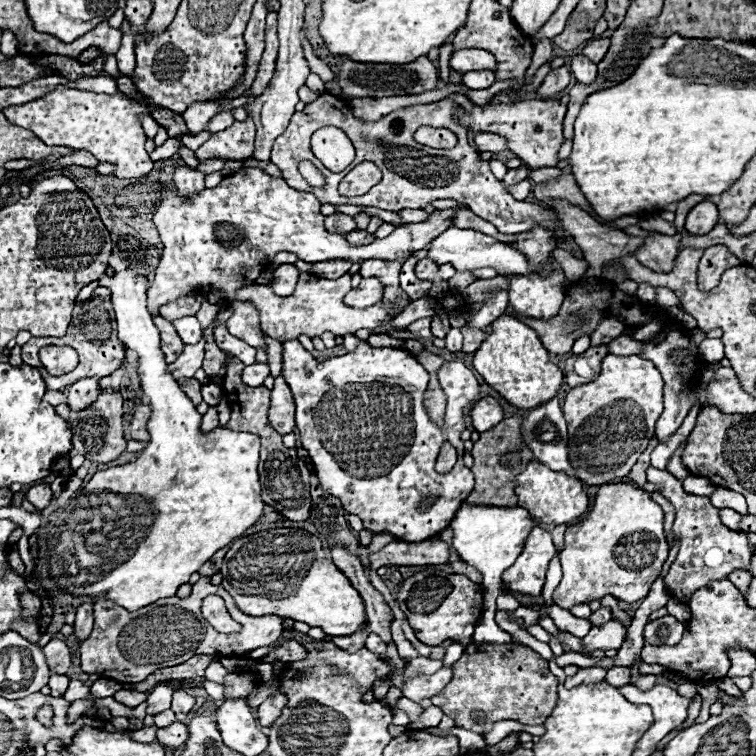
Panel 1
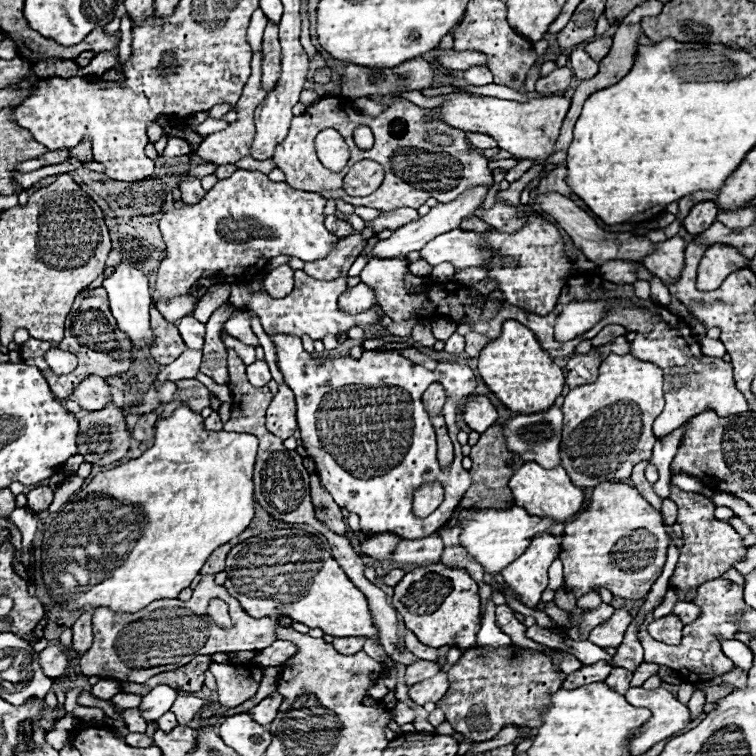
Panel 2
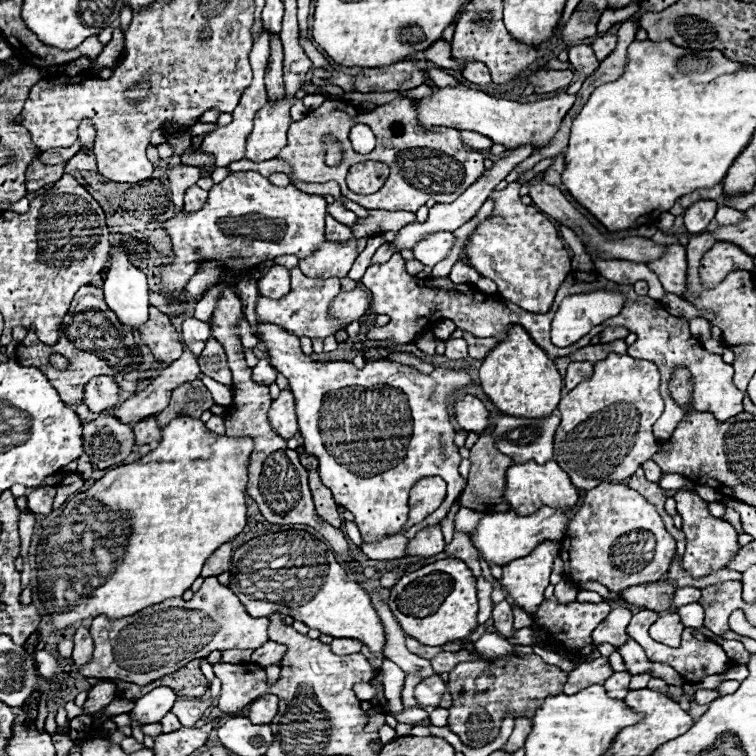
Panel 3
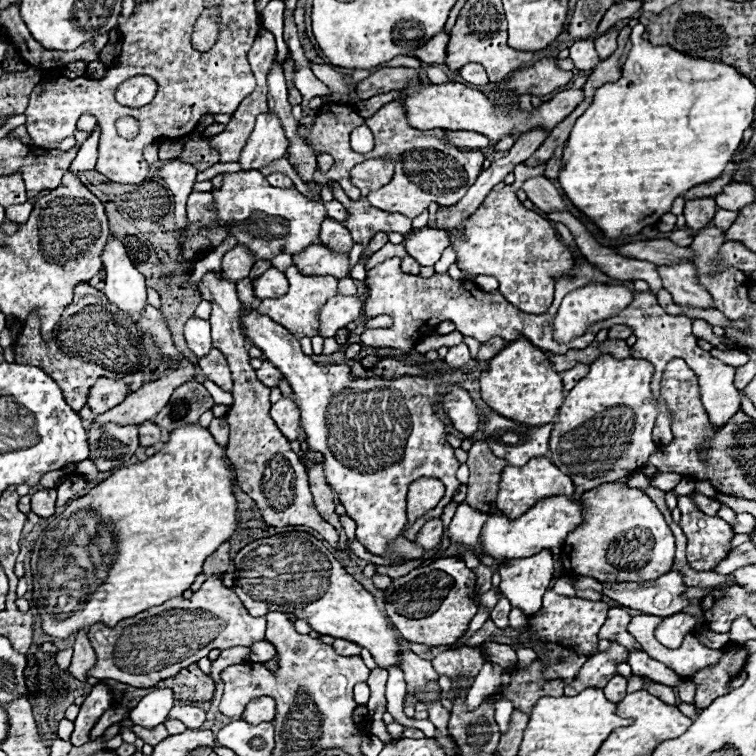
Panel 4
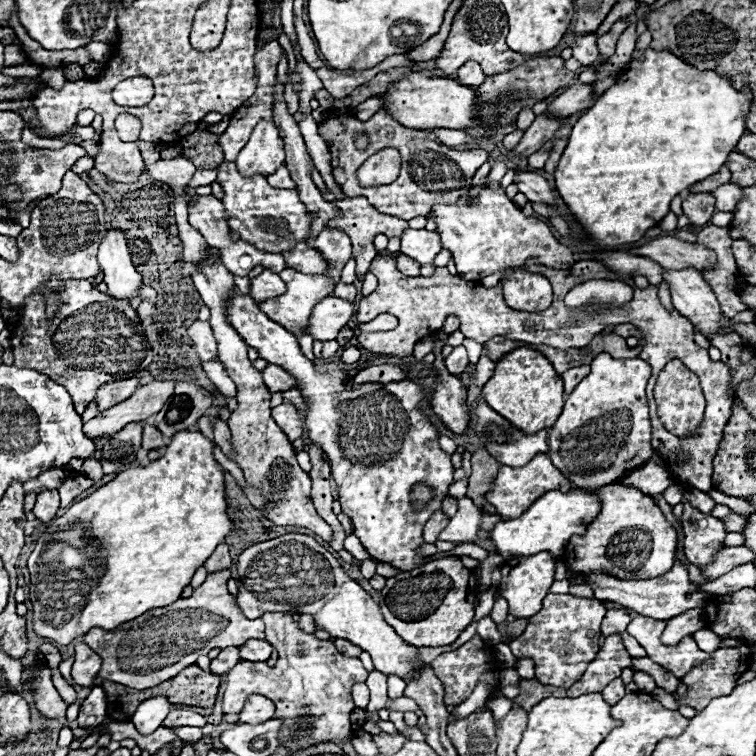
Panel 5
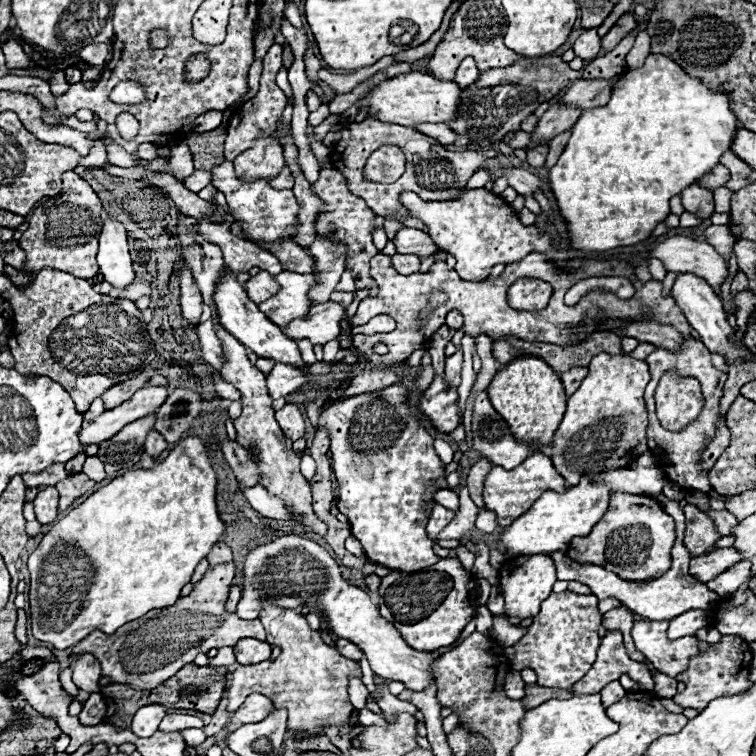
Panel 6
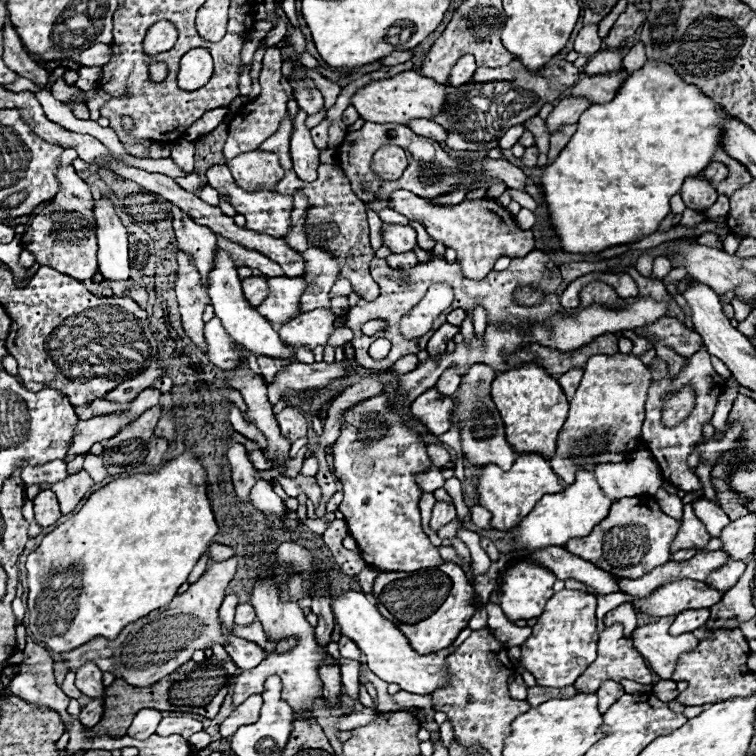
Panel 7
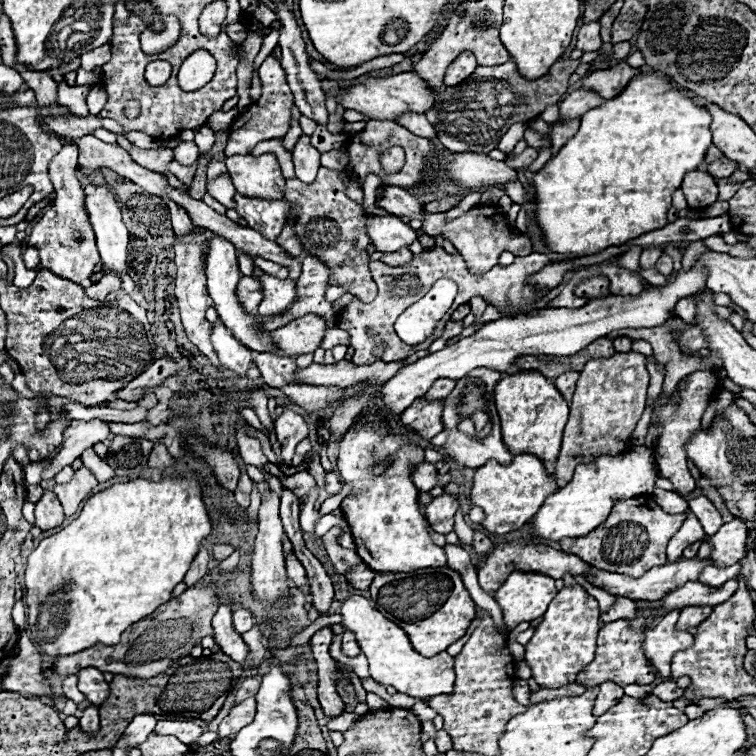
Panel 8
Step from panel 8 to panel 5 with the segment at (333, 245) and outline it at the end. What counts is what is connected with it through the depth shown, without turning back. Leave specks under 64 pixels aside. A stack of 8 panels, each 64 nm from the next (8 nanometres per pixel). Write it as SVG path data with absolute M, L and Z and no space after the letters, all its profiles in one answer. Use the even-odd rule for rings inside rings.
M280 166L274 174L270 174L270 176L268 176L268 182L270 182L270 186L274 186L274 188L294 188L294 182L292 182L286 166ZM326 188L325 200L332 202L338 206L338 210L342 212L338 218L330 218L324 226L338 226L338 230L346 230L346 236L350 238L352 242L352 256L356 260L356 278L360 282L364 282L366 278L366 272L370 268L370 262L372 258L376 256L376 248L372 244L374 236L376 234L386 234L388 238L394 238L394 236L400 236L406 228L408 228L408 222L406 220L400 220L396 216L386 216L386 214L380 214L374 210L374 206L368 204L366 198L358 196L358 198L350 198L350 196L342 196L342 198L336 198L328 188Z

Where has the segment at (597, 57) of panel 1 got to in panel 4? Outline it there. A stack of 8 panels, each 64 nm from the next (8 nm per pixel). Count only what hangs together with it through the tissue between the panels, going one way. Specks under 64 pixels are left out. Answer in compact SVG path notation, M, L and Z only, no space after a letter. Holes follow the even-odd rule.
M610 28L606 34L602 34L602 36L598 36L598 38L594 40L594 44L596 44L596 52L598 52L600 58L608 58L610 54L614 54L618 34L620 34L620 30Z

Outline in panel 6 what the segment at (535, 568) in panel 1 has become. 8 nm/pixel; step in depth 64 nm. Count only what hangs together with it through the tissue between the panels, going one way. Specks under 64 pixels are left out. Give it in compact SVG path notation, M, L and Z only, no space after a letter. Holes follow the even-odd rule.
M546 554L534 556L514 556L506 560L500 568L500 590L506 602L506 616L532 618L540 612L540 604L552 594L552 584L556 582L554 564Z

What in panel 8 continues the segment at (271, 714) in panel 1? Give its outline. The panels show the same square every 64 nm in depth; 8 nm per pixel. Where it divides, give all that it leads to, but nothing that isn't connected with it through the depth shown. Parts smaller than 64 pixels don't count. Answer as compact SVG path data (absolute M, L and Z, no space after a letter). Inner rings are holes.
M246 698L244 702L236 704L218 728L220 738L228 738L228 736L238 734L240 728L244 728L246 724L250 724L254 720L254 712L256 712L256 700L254 698Z

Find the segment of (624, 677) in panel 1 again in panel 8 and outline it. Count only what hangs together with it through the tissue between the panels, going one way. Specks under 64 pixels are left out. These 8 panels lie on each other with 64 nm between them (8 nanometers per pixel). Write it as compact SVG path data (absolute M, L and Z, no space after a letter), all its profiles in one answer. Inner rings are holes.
M602 682L600 684L600 692L598 692L598 698L594 702L594 710L592 714L594 716L602 716L610 706L614 706L614 702L618 702L618 698L624 696L624 690L614 684L614 682Z

